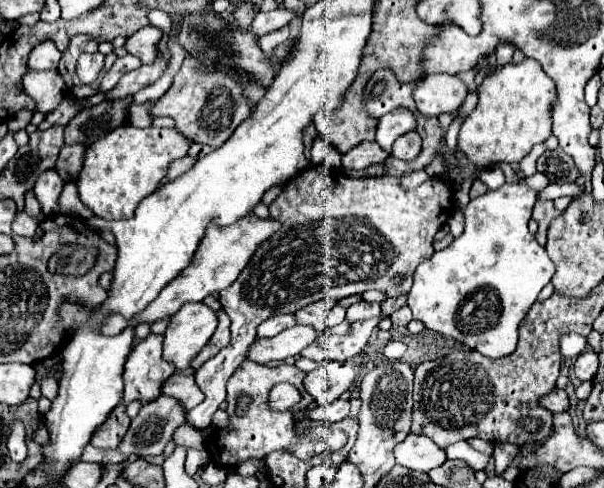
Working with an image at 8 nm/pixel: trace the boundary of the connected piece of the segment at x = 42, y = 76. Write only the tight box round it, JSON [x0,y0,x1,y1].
[24,70,66,114]

